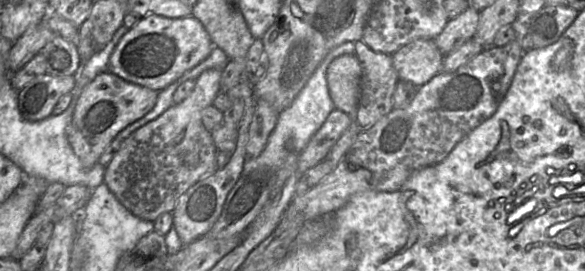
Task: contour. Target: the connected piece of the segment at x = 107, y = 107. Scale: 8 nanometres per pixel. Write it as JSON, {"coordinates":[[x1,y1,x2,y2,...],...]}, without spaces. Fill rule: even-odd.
{"coordinates":[[109,71,100,73,83,88,67,127,67,138,85,168,90,168,99,161,120,131,154,108,158,92,128,82]]}

